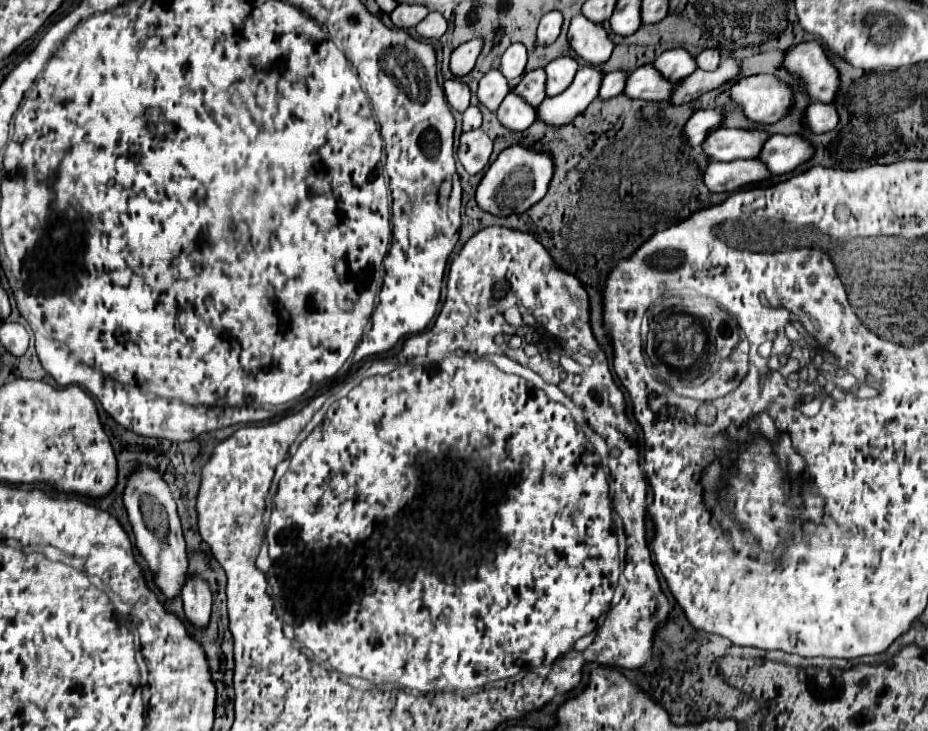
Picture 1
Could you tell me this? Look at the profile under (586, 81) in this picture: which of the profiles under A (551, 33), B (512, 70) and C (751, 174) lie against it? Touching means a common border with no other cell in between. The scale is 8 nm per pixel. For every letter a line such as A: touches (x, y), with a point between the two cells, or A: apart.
A: apart
B: apart
C: apart

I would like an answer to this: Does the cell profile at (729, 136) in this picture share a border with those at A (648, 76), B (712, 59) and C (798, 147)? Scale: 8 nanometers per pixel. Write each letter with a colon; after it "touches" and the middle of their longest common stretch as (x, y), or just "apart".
A: apart
B: apart
C: touches (764, 145)

